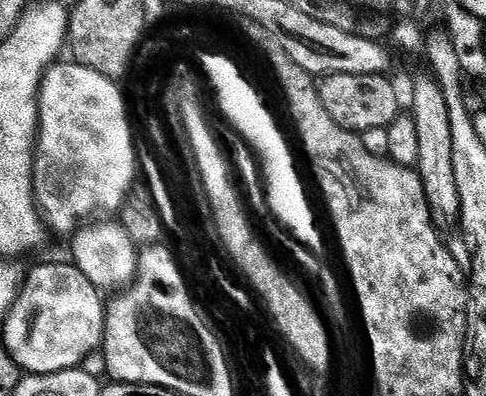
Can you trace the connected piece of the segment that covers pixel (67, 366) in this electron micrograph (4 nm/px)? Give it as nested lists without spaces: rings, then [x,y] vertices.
[[[50,262],[47,266],[38,266],[25,279],[24,286],[36,290],[34,304],[42,310],[32,312],[52,312],[52,330],[60,336],[54,352],[46,352],[42,362],[23,364],[21,369],[26,374],[48,374],[48,368],[56,368],[56,372],[72,370],[83,365],[82,362],[94,349],[103,345],[106,335],[106,315],[108,306],[102,297],[103,291],[88,280],[88,276],[75,264],[66,262]]]

